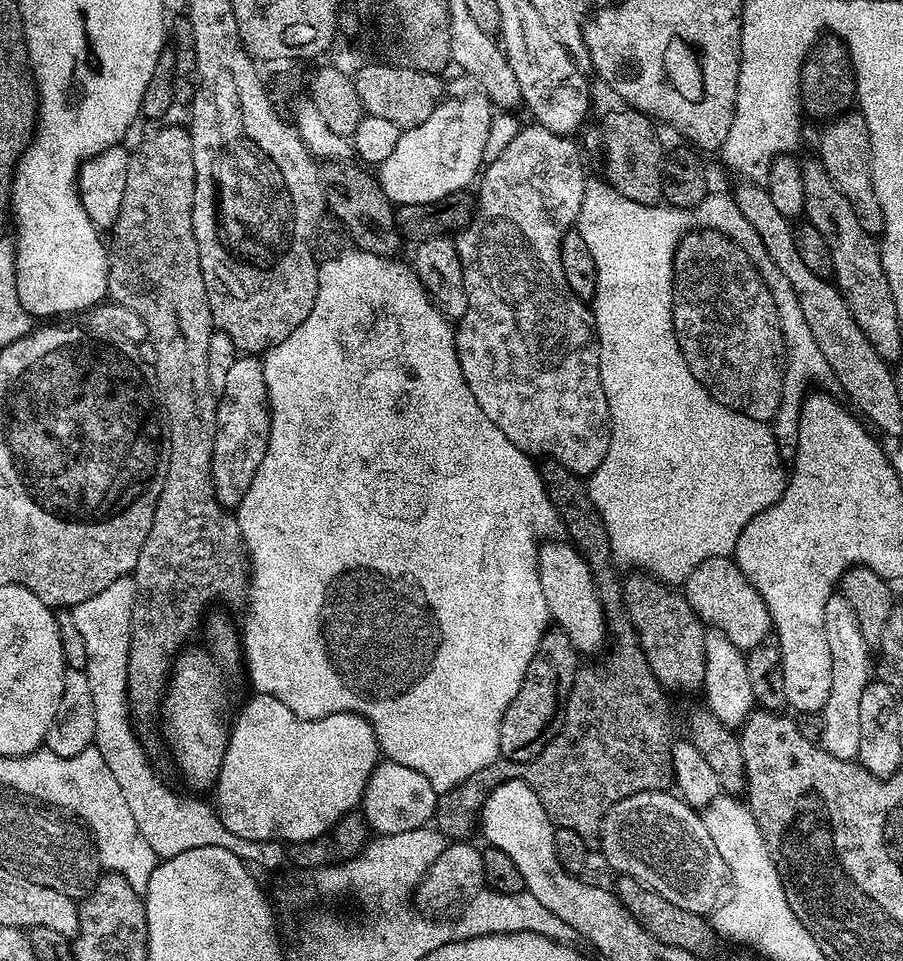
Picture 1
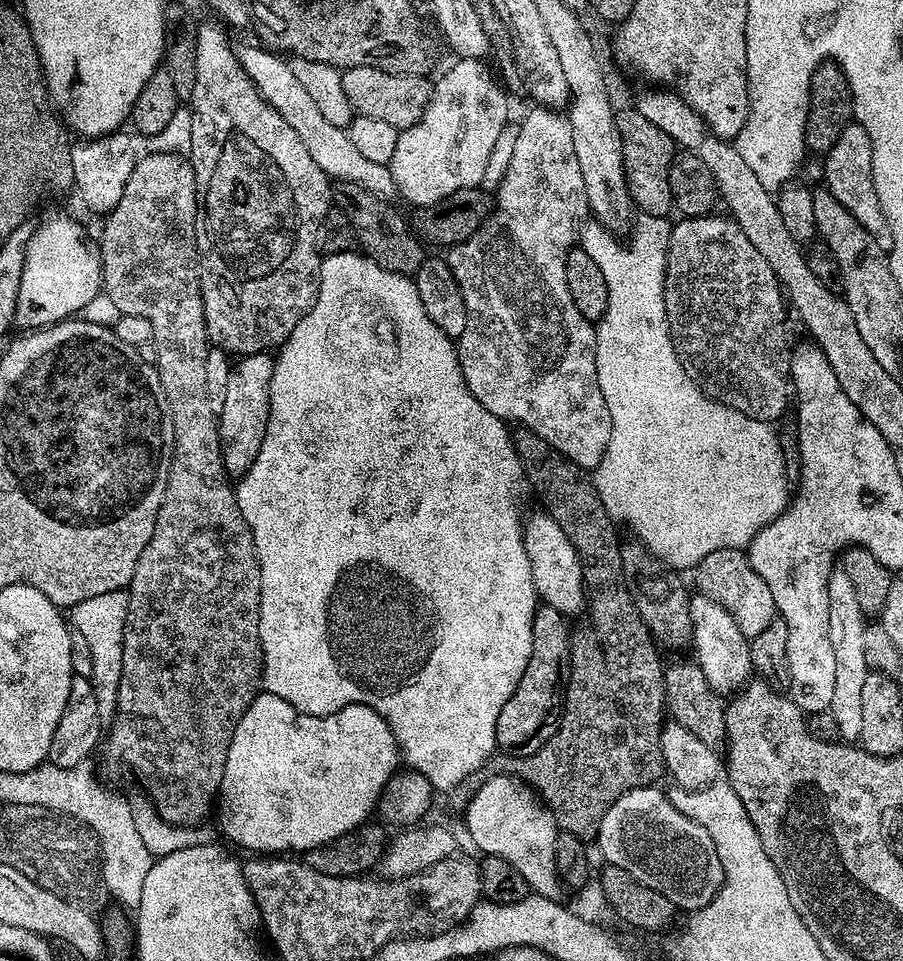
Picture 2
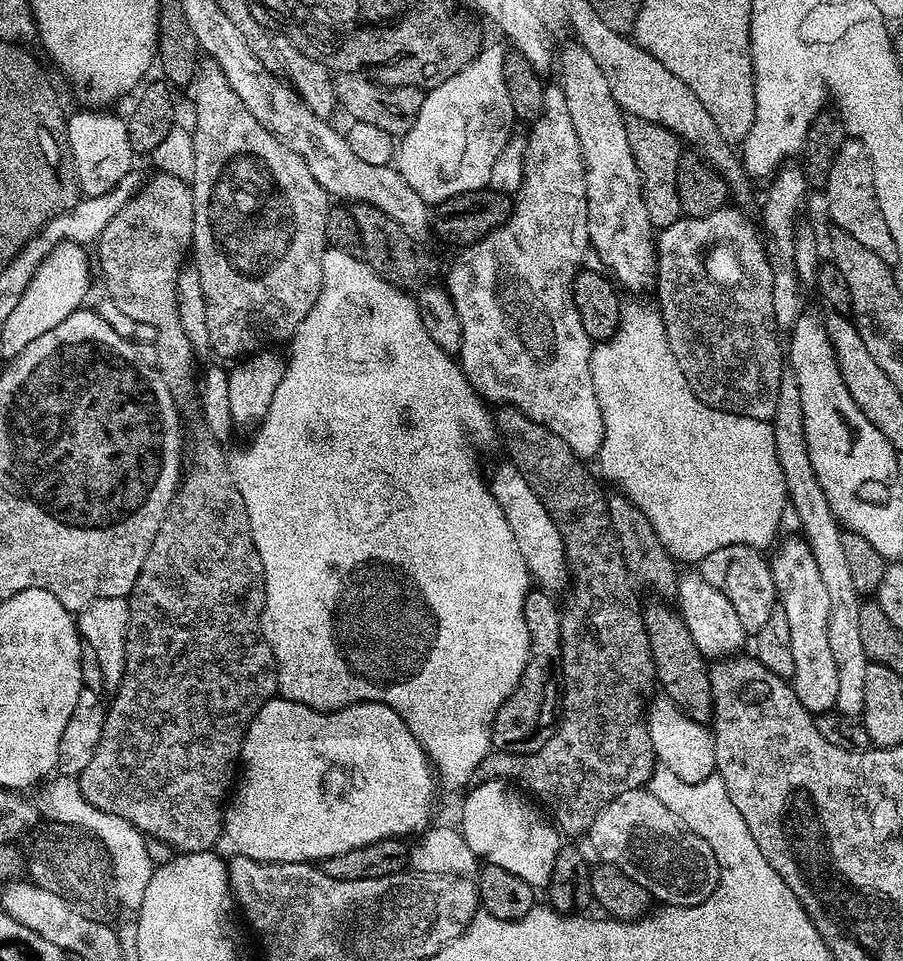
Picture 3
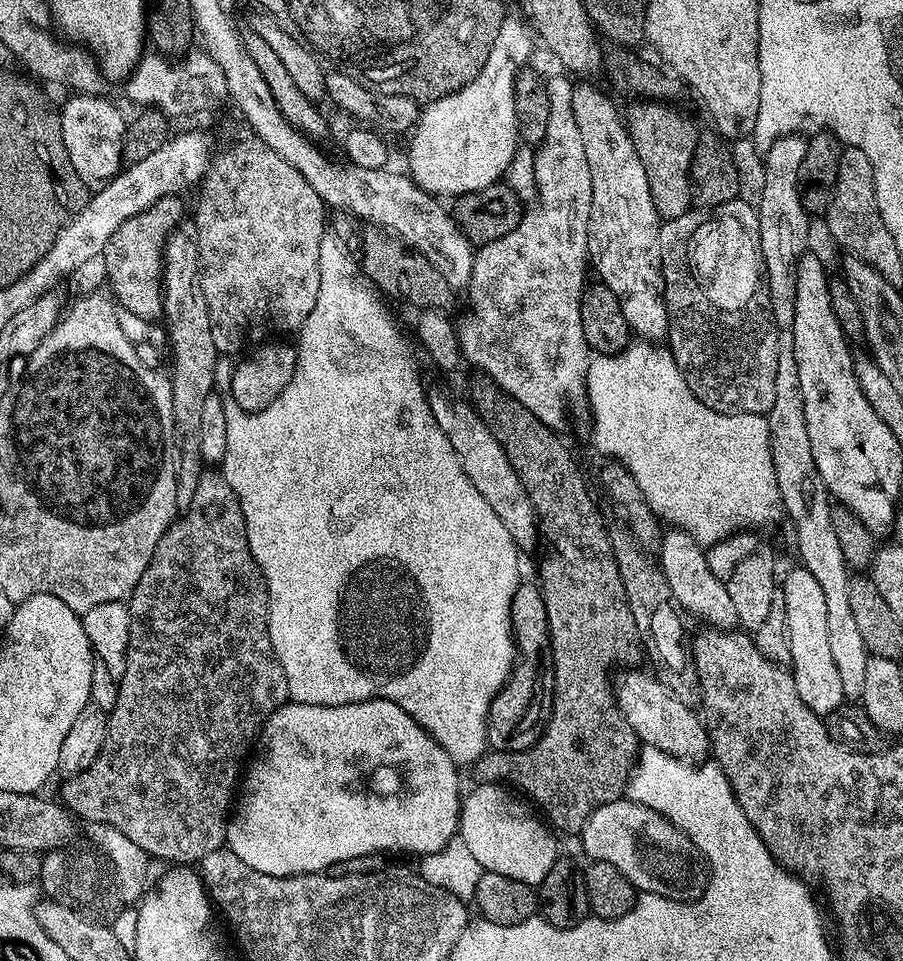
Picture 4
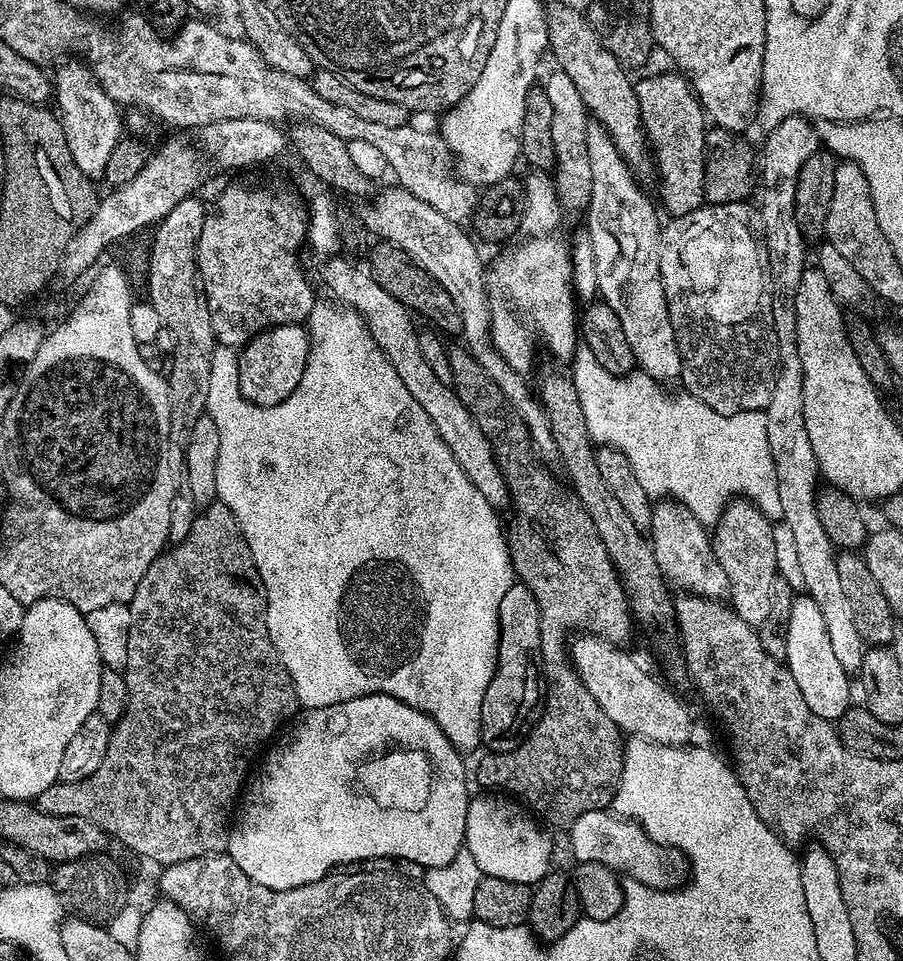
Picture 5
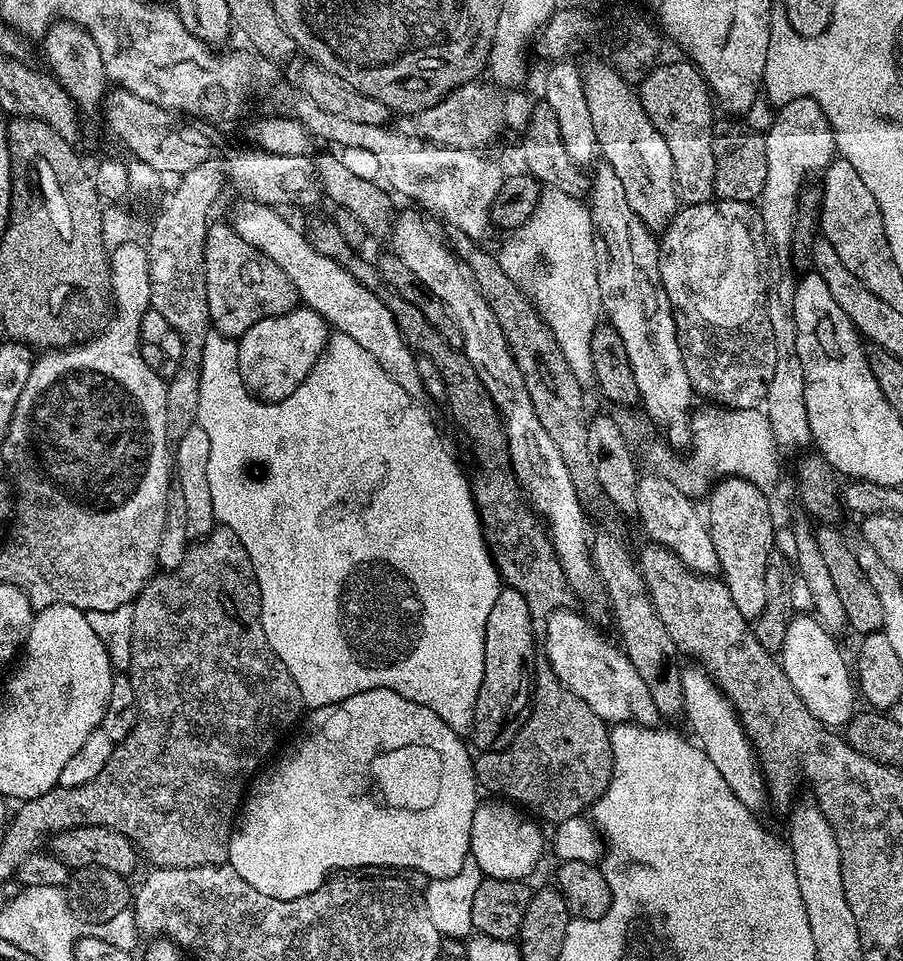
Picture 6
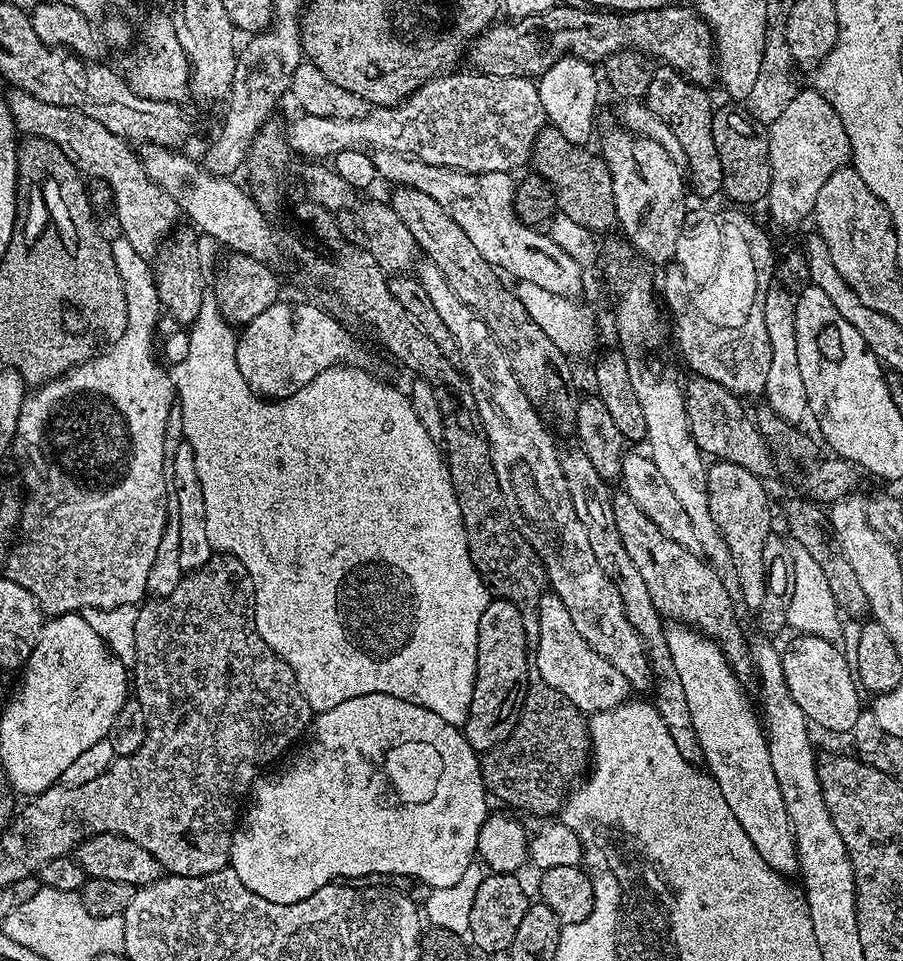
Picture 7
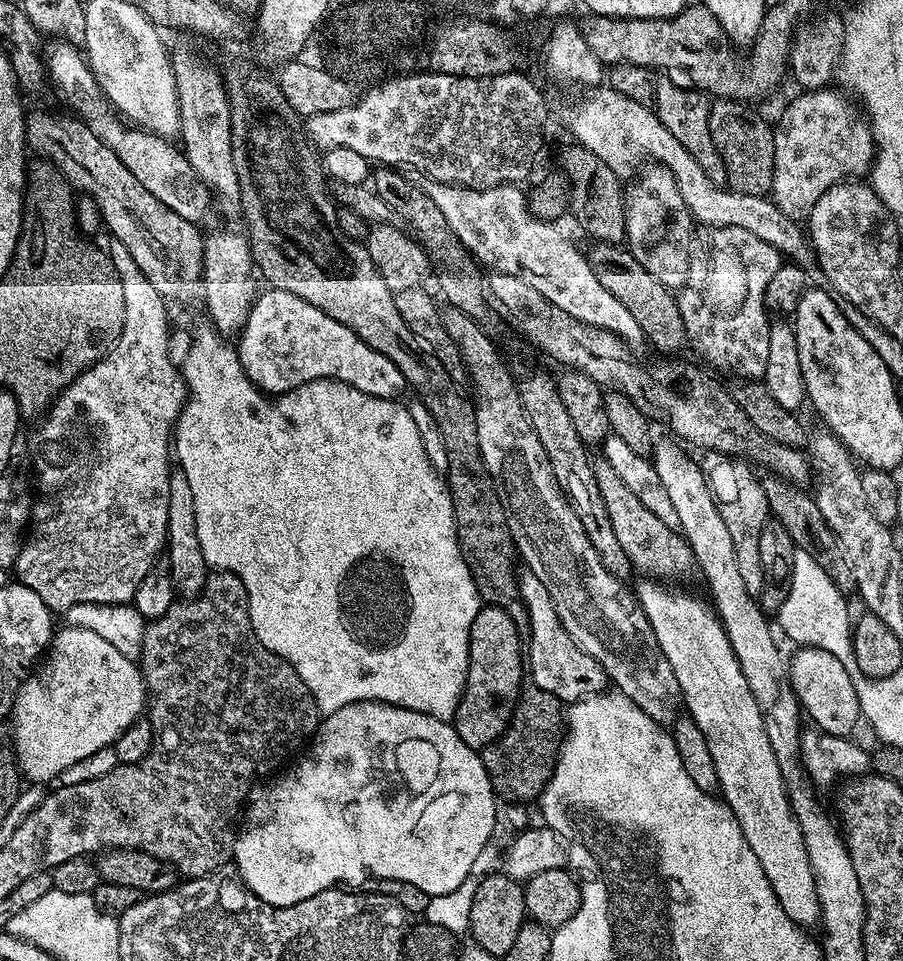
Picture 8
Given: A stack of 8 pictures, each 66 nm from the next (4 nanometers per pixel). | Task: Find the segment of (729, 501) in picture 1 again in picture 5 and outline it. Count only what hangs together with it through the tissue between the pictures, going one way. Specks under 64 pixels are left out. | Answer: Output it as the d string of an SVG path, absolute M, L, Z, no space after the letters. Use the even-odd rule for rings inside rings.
M582 354L580 360L572 360L570 375L578 390L578 400L582 403L582 414L585 415L587 432L593 445L613 447L626 454L642 490L646 490L648 496L678 501L705 526L715 526L728 501L733 498L751 500L773 522L781 519L778 474L774 474L774 458L770 454L770 441L766 439L763 411L729 416L718 414L688 392L667 392L663 383L645 372L633 370L625 376L612 375L599 365L594 354Z

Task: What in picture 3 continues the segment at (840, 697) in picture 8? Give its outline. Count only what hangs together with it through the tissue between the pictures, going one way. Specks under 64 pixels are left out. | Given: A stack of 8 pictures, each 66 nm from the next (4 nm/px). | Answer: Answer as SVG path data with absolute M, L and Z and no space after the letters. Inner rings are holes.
M782 540L780 549L771 553L770 563L779 607L786 610L786 622L790 622L790 646L794 650L794 674L790 683L798 702L808 712L830 712L835 709L838 698L838 670L834 666L834 654L830 654L826 586L822 583L822 574L818 574L818 562L814 562L808 541Z

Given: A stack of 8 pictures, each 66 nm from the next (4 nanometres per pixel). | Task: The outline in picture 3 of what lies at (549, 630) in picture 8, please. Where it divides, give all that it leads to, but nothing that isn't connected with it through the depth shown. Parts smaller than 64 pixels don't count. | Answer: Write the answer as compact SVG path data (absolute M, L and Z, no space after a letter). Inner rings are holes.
M657 696L656 701L653 699L647 705L646 719L650 742L654 746L659 767L668 768L675 776L682 778L682 782L691 784L713 776L716 771L716 759L711 731L705 725L694 722L694 718L685 714L669 696Z

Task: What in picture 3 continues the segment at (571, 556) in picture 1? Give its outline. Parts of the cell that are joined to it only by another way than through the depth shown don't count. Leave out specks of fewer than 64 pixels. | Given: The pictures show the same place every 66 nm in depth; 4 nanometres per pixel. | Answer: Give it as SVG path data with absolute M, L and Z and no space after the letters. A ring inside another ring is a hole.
M503 462L492 472L490 487L498 506L502 506L502 514L506 514L506 522L510 522L510 531L518 542L518 550L528 567L529 577L536 580L541 589L549 594L563 593L570 583L568 575L568 559L562 542L562 534L558 534L558 526L554 526L554 518L546 514L546 506L538 502L538 494L530 490L530 482L522 478L519 470L510 462Z

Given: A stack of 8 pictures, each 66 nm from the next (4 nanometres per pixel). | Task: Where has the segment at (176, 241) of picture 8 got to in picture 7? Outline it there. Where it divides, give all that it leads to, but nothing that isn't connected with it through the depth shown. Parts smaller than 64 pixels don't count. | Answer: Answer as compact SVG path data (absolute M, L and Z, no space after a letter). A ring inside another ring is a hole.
M9 87L6 95L10 106L10 114L14 118L14 122L18 123L19 129L25 137L37 136L54 142L54 146L58 146L58 150L62 150L62 154L66 154L66 158L70 158L70 162L81 174L93 180L105 180L109 184L113 196L114 217L116 216L117 222L120 223L119 235L126 242L130 242L130 246L134 246L134 250L138 250L138 254L142 258L151 261L159 253L160 245L169 239L170 233L177 227L175 224L178 209L174 198L170 198L148 177L144 165L140 163L139 155L134 151L133 145L122 137L112 134L100 122L88 118L86 114L80 112L77 108L50 105L49 102L42 102L33 94L16 87Z

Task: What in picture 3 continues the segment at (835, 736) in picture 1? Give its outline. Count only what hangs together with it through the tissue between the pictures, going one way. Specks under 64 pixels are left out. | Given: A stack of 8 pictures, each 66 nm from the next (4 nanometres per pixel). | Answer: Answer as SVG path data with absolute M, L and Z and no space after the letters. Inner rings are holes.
M785 370L781 375L781 385L778 389L778 406L770 421L774 430L774 450L778 450L778 462L785 475L785 490L788 493L791 511L796 511L800 524L804 527L803 539L808 541L810 550L814 554L814 562L818 562L818 574L822 574L822 583L826 586L828 595L828 637L830 638L830 654L834 654L834 666L838 670L838 698L835 711L843 716L859 717L864 711L864 691L866 690L866 666L870 662L866 650L862 650L862 638L858 631L858 610L862 603L861 593L856 591L854 581L850 578L849 563L842 550L842 528L836 516L822 494L822 486L814 474L814 466L810 466L810 454L806 450L806 430L802 418L802 398L798 394L798 378L794 378L791 370Z

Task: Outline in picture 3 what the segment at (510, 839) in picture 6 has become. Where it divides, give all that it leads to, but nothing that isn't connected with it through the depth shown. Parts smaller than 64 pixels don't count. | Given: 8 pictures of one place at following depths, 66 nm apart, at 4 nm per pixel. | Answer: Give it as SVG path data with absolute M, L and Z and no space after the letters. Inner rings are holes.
M491 780L469 787L458 829L466 845L481 861L502 866L502 870L518 874L522 882L530 882L533 888L540 890L547 885L554 870L554 858L562 847L562 836L547 815L540 816L541 809L523 791L515 790L520 791L507 780Z

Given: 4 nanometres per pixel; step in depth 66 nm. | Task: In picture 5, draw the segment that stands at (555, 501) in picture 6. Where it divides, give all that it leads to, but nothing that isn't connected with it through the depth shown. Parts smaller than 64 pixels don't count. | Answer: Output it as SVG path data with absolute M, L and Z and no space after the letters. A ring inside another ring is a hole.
M399 186L393 189L393 192L384 192L381 196L373 195L367 201L369 204L365 206L364 212L362 211L364 227L373 237L380 236L376 238L392 244L395 248L401 248L426 275L434 278L438 286L442 286L442 290L446 290L446 294L450 294L462 318L462 340L468 351L482 366L482 370L486 370L486 374L494 378L494 382L512 405L512 411L528 427L531 447L539 455L541 452L544 456L555 457L556 443L539 399L533 391L531 394L528 390L528 384L524 381L527 379L521 373L515 372L492 344L492 319L488 309L488 295L484 290L486 264L485 261L480 261L480 252L476 249L477 241L471 235L468 237L461 225L438 214L434 206L426 206L422 198L414 198L414 194Z

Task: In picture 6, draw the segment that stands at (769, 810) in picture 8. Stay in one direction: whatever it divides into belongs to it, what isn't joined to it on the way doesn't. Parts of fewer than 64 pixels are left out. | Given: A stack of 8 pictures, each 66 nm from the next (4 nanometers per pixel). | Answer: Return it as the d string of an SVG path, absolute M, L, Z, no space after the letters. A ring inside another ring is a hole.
M699 666L685 667L681 671L684 687L684 716L692 727L691 735L695 743L718 766L718 774L726 778L726 786L734 790L738 802L753 810L760 810L764 799L769 799L770 793L766 787L764 769L761 768L758 753L752 749L752 743L744 732L742 722L736 716L734 706L724 697L724 692L717 686L715 680Z

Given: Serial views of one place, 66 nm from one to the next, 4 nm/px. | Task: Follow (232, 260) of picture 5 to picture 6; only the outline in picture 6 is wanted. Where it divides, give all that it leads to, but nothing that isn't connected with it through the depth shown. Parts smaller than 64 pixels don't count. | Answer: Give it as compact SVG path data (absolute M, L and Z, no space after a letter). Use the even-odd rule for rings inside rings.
M216 222L211 225L204 243L204 281L206 302L211 327L221 336L239 338L262 318L274 318L297 307L296 287L254 246L242 242L231 223Z

